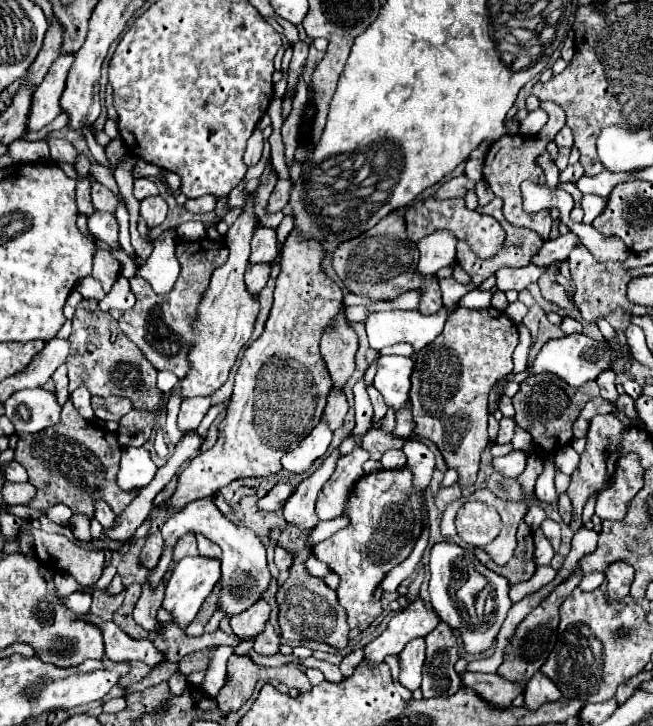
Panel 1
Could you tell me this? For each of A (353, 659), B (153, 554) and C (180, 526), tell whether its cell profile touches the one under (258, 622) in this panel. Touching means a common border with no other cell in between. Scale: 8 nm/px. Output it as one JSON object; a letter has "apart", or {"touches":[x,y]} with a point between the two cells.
{"A":"apart","B":"apart","C":{"touches":[246,608]}}

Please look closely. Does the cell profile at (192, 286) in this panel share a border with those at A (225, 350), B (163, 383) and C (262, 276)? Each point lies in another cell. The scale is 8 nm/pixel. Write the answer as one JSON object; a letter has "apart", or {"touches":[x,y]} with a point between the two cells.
{"A":{"touches":[199,305]},"B":{"touches":[171,372]},"C":"apart"}

